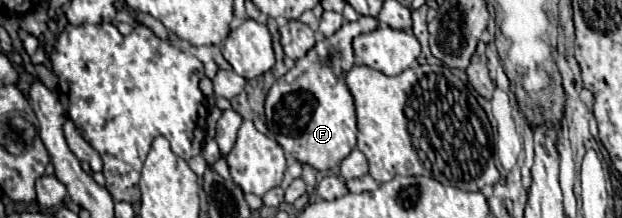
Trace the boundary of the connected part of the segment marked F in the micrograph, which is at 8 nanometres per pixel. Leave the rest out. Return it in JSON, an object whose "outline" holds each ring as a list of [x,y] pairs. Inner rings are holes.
{"outline":[[[361,16],[355,22],[345,22],[331,40],[327,38],[317,42],[283,78],[271,86],[265,98],[267,128],[291,160],[325,172],[339,166],[341,160],[355,148],[355,106],[343,76],[354,65],[353,38],[363,32],[373,32],[377,26],[379,22],[373,16]]]}

